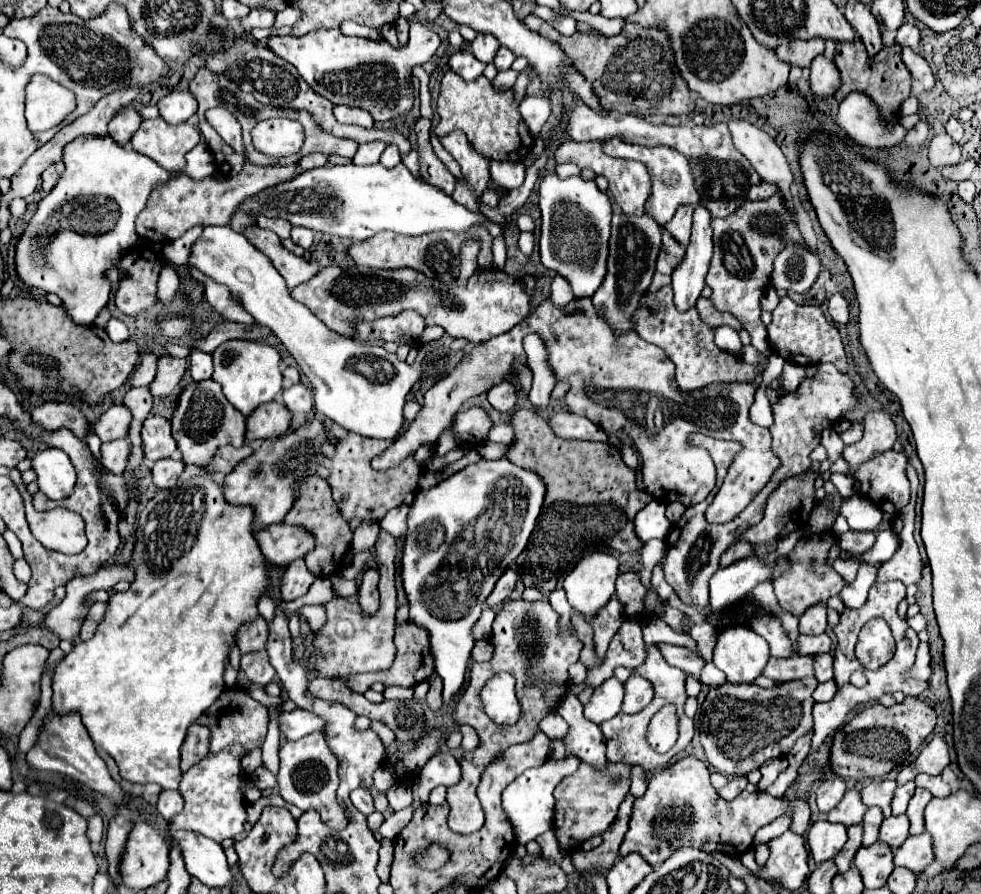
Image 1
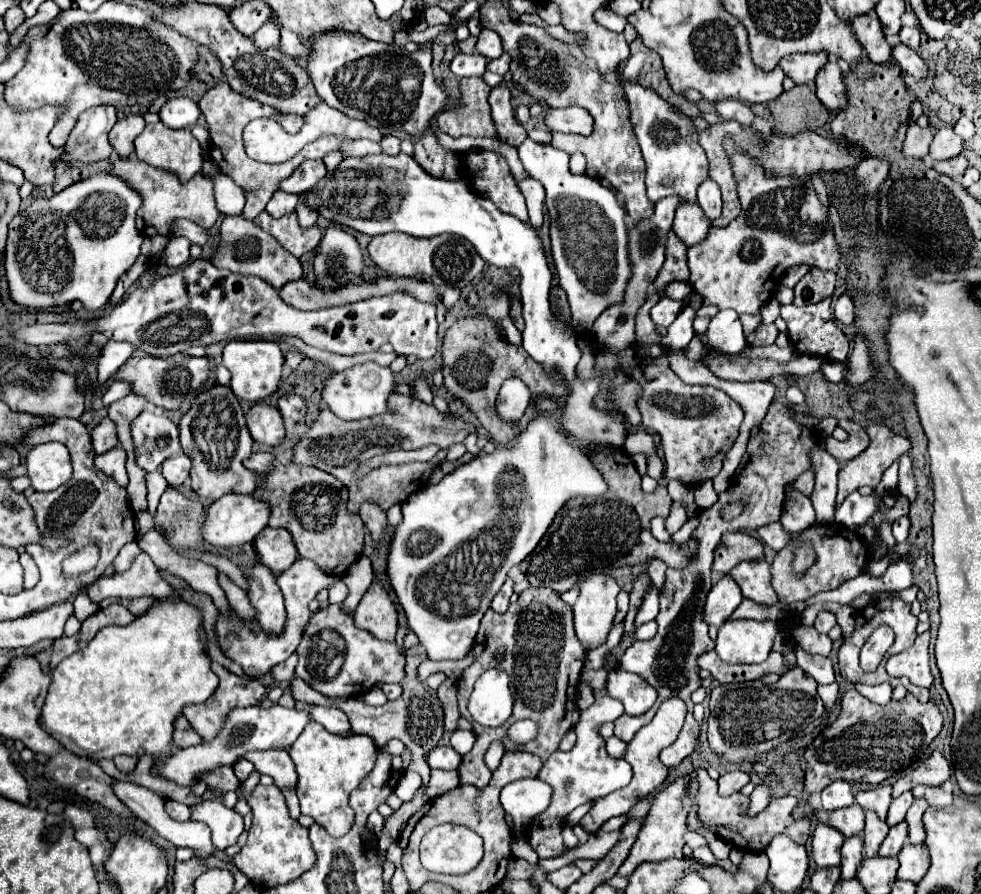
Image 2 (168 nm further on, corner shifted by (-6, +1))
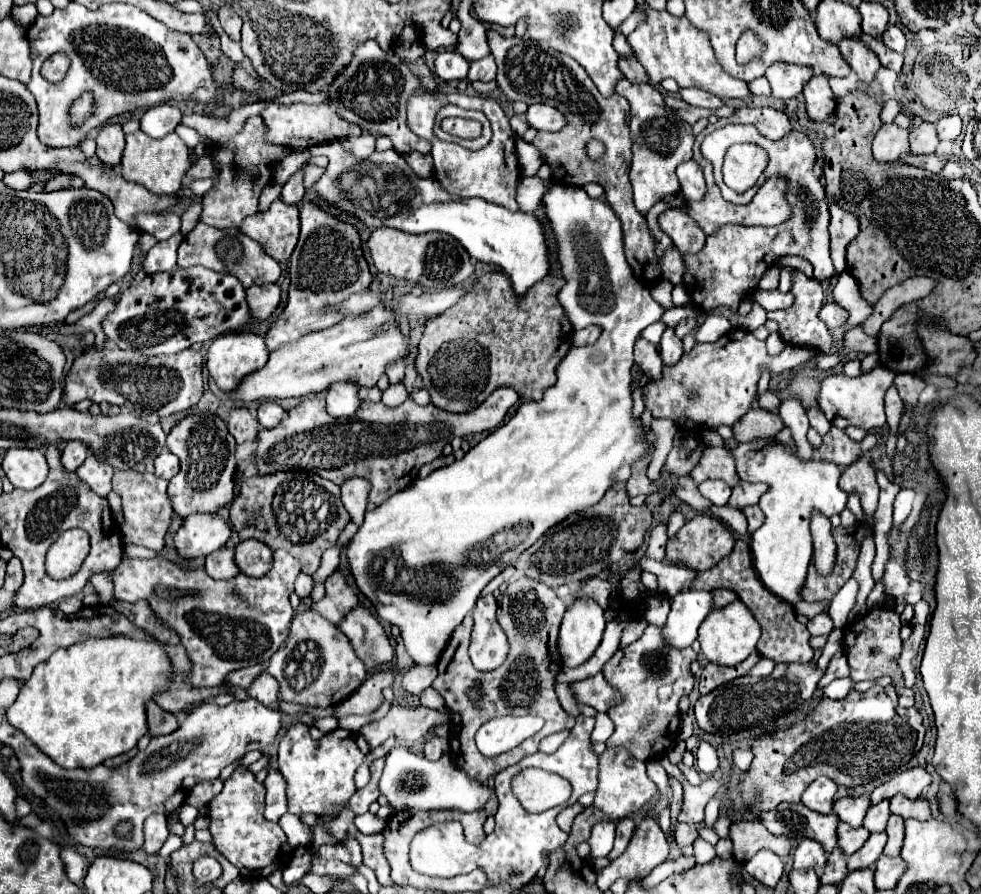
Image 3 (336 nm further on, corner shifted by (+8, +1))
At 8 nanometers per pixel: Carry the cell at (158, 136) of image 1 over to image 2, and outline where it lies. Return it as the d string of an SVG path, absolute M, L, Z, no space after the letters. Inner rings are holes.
M162 122L148 124L144 128L144 132L136 138L136 156L138 156L138 160L142 160L154 168L162 168L162 170L176 174L180 178L180 182L188 182L202 168L202 148L200 148L200 142L192 136L192 132L188 128L170 130Z

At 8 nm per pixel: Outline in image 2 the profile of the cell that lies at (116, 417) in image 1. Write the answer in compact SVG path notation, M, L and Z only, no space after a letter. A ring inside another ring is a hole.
M104 418L98 424L98 428L92 430L90 436L92 436L92 450L94 450L94 454L104 454L104 452L112 450L116 446L116 442L118 442L116 426L112 424L110 418Z

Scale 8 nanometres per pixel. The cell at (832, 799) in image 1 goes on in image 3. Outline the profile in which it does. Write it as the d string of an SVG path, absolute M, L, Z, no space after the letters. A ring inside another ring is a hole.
M820 776L820 778L816 778L816 780L806 788L806 792L802 794L802 804L808 806L808 808L814 810L814 812L830 814L830 812L832 812L832 804L834 804L836 788L838 788L838 786L836 786L830 778Z

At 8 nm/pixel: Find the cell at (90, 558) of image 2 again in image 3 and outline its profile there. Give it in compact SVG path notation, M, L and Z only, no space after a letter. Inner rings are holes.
M68 530L64 532L46 554L46 574L54 580L64 580L74 576L86 554L90 552L88 534L84 530Z

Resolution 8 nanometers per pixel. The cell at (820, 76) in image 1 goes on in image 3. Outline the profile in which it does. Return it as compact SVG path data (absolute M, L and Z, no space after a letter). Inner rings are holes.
M814 74L804 86L806 112L812 120L826 120L836 110L836 98L824 74Z

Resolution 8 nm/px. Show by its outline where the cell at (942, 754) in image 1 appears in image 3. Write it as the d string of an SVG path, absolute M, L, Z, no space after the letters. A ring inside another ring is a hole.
M916 766L916 768L910 768L910 770L906 770L906 772L898 774L898 776L894 776L892 780L880 784L872 792L870 800L872 800L872 804L878 804L884 798L890 800L898 792L902 792L908 798L914 800L914 798L918 798L924 792L926 786L930 786L930 782L932 782L932 776L928 774L928 770L922 768L922 766Z

